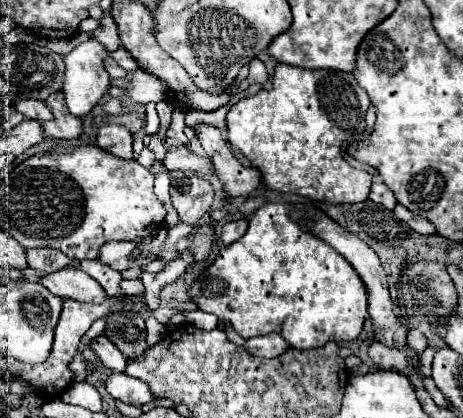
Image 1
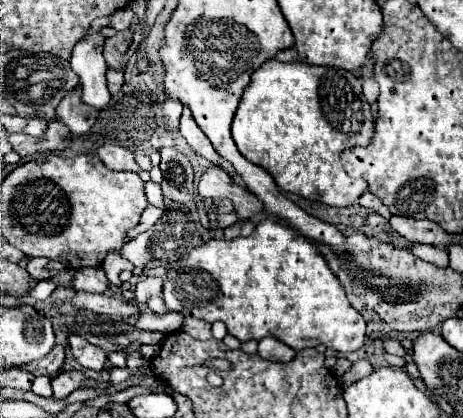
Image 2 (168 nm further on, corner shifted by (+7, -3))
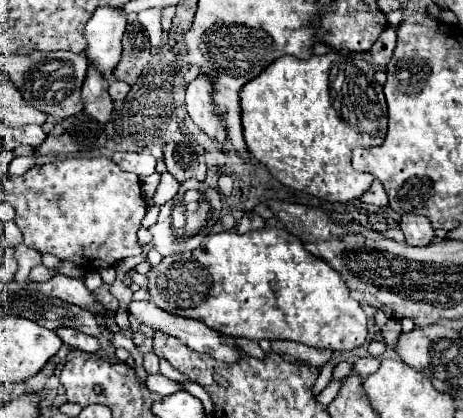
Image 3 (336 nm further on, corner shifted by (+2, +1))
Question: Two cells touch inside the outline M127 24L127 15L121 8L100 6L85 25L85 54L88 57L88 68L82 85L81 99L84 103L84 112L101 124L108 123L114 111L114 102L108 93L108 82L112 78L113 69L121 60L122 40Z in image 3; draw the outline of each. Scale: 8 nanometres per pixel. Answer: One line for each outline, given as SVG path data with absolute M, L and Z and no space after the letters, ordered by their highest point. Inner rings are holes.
M100 6L85 25L86 57L109 81L121 60L123 34L127 15L121 8Z
M91 60L82 85L81 99L84 103L84 112L93 117L93 120L106 124L114 111L114 102L108 93L109 80L106 79Z

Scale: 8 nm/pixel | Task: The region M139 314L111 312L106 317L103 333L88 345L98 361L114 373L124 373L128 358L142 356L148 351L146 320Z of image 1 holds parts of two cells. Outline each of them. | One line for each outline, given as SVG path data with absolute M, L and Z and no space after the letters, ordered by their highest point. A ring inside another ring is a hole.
M111 312L106 317L104 336L115 344L126 358L136 358L148 351L146 342L146 320L140 313Z
M104 334L93 338L88 347L97 355L98 361L101 361L105 368L109 368L114 373L126 371L126 356Z

